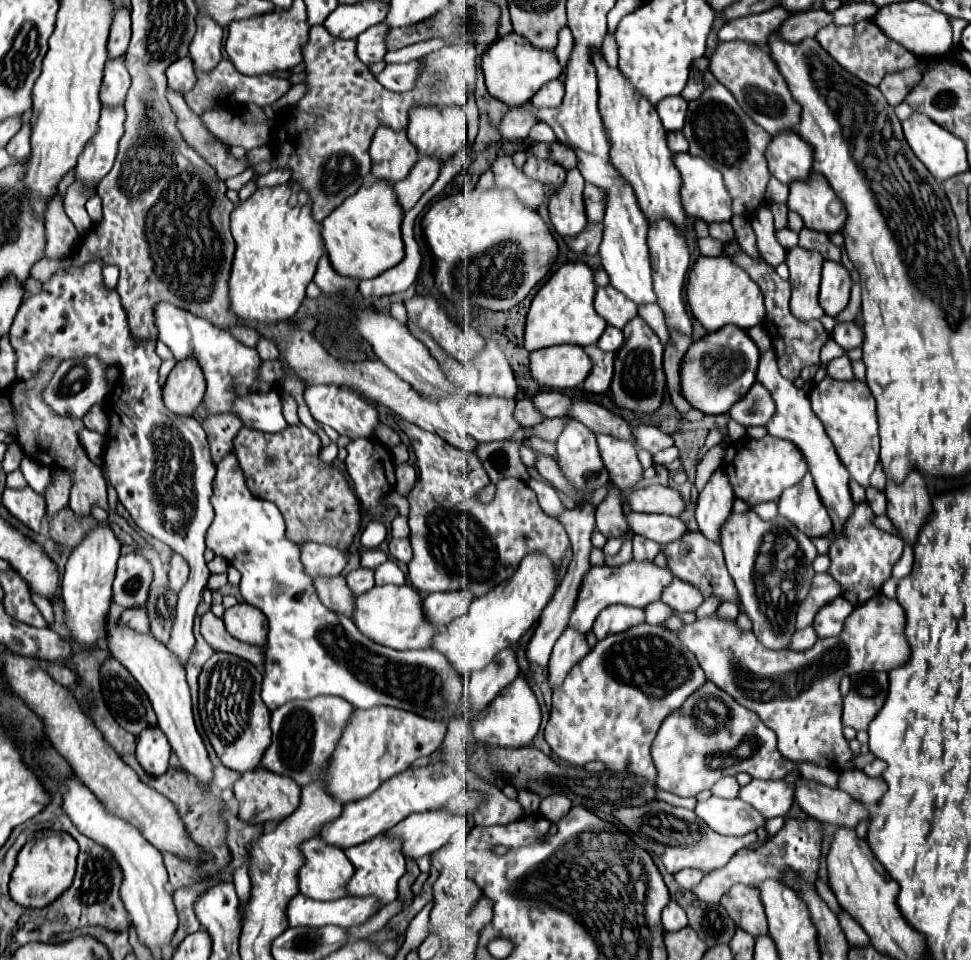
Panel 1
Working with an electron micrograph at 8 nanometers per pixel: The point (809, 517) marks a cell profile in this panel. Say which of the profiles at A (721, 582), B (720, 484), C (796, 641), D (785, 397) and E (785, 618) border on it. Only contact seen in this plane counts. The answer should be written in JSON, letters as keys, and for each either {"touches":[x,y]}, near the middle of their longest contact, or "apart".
{"A":"apart","B":"apart","C":"apart","D":{"touches":[821,501]},"E":{"touches":[795,525]}}

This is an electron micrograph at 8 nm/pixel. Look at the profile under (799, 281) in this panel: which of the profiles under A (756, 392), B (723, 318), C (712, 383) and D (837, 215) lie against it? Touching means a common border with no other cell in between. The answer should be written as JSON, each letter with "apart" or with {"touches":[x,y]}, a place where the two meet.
{"A":"apart","B":"apart","C":"apart","D":"apart"}

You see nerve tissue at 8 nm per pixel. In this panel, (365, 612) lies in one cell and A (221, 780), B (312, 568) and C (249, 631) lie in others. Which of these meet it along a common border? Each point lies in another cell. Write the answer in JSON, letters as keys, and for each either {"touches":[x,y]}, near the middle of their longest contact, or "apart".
{"A":"apart","B":"apart","C":"apart"}

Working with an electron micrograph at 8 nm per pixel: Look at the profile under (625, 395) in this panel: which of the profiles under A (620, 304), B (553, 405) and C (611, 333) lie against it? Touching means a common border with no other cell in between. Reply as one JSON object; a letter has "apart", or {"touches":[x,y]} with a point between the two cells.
{"A":{"touches":[628,321]},"B":"apart","C":{"touches":[623,340]}}

